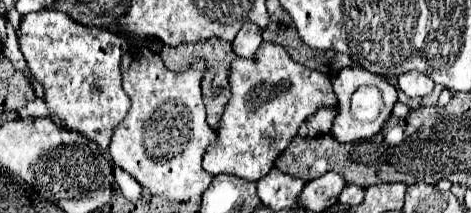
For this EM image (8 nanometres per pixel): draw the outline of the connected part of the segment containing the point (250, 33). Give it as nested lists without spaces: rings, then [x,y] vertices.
[[[247,22],[247,24],[239,30],[239,34],[235,36],[235,40],[231,42],[233,50],[237,52],[237,56],[241,56],[241,58],[253,56],[253,54],[257,52],[257,48],[261,46],[261,42],[263,42],[261,32],[263,32],[263,30],[261,30],[257,24]]]

